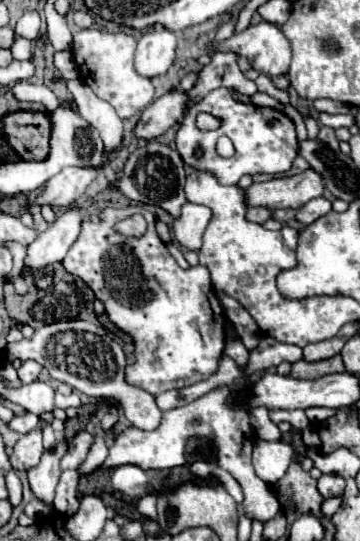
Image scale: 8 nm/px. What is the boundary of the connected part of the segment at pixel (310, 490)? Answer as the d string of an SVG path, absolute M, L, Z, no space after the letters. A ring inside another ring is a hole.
M299 461L291 463L291 469L275 483L273 489L289 525L295 517L299 517L299 513L307 513L307 509L311 509L311 513L319 513L321 503L325 501L325 497L317 491L317 481L301 467Z

